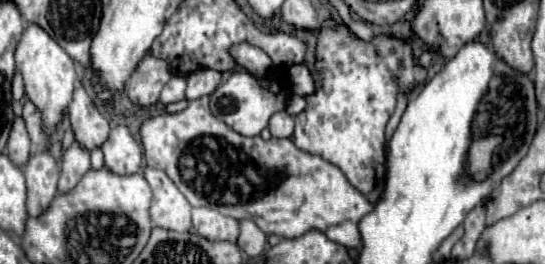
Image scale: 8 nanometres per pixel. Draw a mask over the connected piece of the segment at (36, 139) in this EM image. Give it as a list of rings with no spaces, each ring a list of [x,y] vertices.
[[[25,102],[23,104],[23,110],[21,110],[21,118],[27,126],[27,132],[29,132],[29,138],[31,142],[37,146],[37,148],[45,148],[47,146],[47,138],[43,136],[43,130],[41,130],[41,112],[35,108],[33,102]]]

